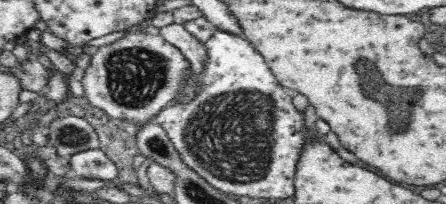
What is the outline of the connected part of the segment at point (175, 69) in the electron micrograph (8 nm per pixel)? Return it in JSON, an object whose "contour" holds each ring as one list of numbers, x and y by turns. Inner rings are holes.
{"contour":[[149,31,144,34,129,34,114,44,101,46,92,56,92,62,81,79,84,97,93,107,99,108,113,119,131,121,136,126,147,125,181,94,181,89,187,83,189,67,191,62,187,61,183,52,167,42,160,33]]}

